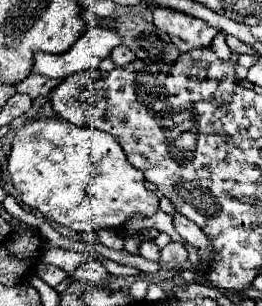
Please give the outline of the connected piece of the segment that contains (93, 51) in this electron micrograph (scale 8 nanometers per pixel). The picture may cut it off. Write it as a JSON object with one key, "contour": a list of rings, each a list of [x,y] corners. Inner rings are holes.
{"contour":[[[92,26],[64,54],[38,52],[32,72],[46,78],[66,78],[80,70],[94,70],[120,44],[122,38],[112,26]]]}

